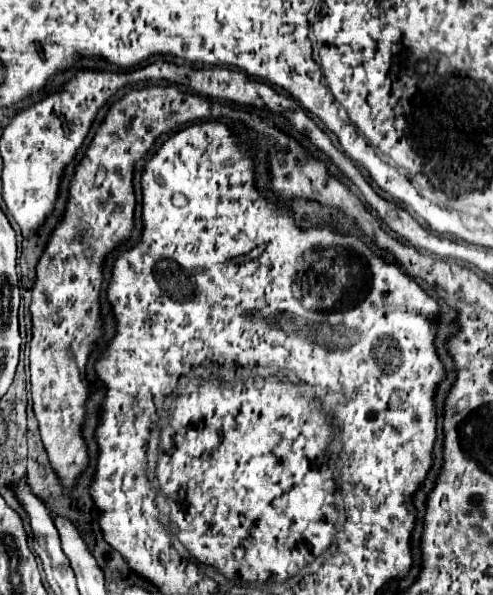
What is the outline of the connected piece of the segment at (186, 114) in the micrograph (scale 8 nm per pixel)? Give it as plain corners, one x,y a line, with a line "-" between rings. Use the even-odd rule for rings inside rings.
148,85
148,87
140,87
140,89
132,89
128,91
122,99
118,99
116,103
110,105
104,121
98,125
96,133
94,133
94,139
90,143
90,147
84,151
84,157
80,159
80,163
76,165
74,169
74,175
72,175
72,181
70,181
70,189
68,189
68,203
66,203
66,213
62,217
62,221
54,227
50,239
48,239
48,245
36,265
36,281
34,281
34,287
32,287
32,303
30,303
30,317
32,317
32,341
30,341
30,385
32,385
32,409
34,409
34,415
40,423
40,435
42,435
42,443
48,451
48,457
50,457
50,463
54,467
54,471
58,473
58,477
62,479
64,487
72,487
76,483
76,477
82,473
82,469
88,465
88,453
86,453
86,445
80,437
80,425
84,421
84,403
86,403
86,397
88,397
88,389
86,389
86,381
84,381
84,375
86,375
86,361
88,361
88,355
96,343
96,339
102,335
102,323
100,323
100,317
98,317
98,293
100,293
100,285
102,285
102,261
104,261
104,255
108,255
118,243
122,243
132,227
134,227
134,207
136,207
136,197
134,197
134,191
132,191
132,165
144,157
144,153
154,145
156,137
162,135
164,131
172,131
176,129
178,125
184,125
186,121
198,121
198,119
208,119
208,97
202,97
202,95
196,95
196,93
186,93
186,91
180,91
176,85
-
98,171
106,171
104,179
98,179

